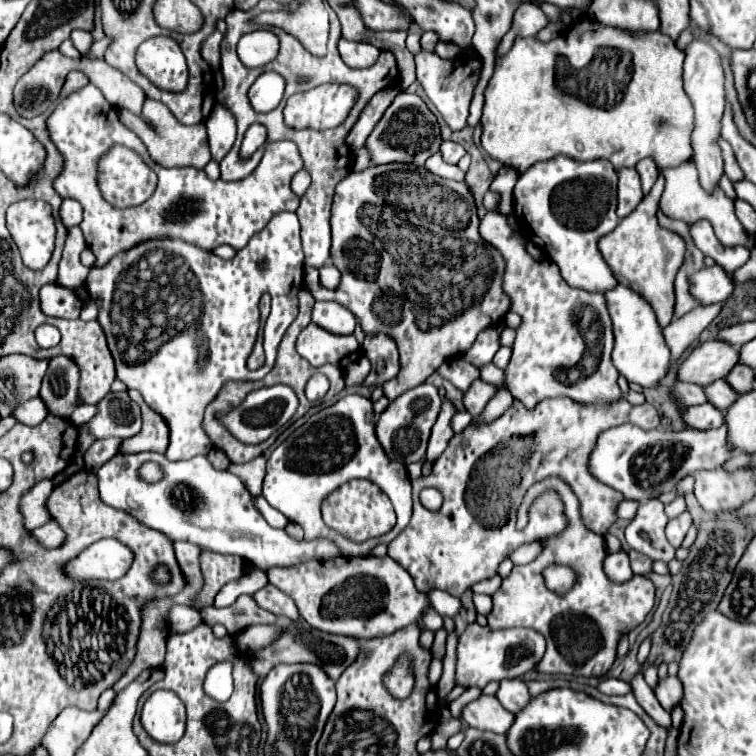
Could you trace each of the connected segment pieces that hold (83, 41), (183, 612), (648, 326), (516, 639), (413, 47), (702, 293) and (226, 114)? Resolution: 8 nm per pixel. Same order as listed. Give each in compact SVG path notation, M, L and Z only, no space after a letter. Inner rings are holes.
M74 30L70 38L72 38L72 42L74 42L74 46L78 48L78 52L80 52L80 54L88 54L88 52L90 52L92 42L94 42L94 38L92 38L92 34L90 34L90 32Z
M174 606L172 610L170 610L170 632L174 634L174 632L188 632L188 630L192 630L194 626L198 626L202 620L200 620L200 616L196 616L196 614L200 614L200 612L196 612L196 610L192 610L192 608L186 608L186 606Z
M618 284L614 290L606 292L606 304L608 312L614 322L614 352L612 362L618 368L622 376L628 378L628 382L638 382L644 388L656 388L660 380L668 374L670 368L670 348L662 336L662 330L656 322L654 310L642 296L638 296L634 290ZM642 354L648 354L648 358L642 360Z
M470 624L458 638L458 666L456 682L462 686L486 686L492 680L518 678L532 670L544 656L544 636L530 628L490 630L480 624Z
M410 30L406 38L407 48L414 54L418 54L421 51L421 32L418 30Z
M710 266L690 276L690 292L700 300L700 304L714 304L728 300L730 292L734 292L736 282L730 272L724 268Z
M216 104L210 118L206 120L206 128L208 128L208 142L210 142L212 158L220 162L226 156L226 152L230 152L236 140L236 120L226 106Z

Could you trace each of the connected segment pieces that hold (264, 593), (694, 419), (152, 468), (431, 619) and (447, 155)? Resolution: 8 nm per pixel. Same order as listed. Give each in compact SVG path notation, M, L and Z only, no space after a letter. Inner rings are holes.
M266 584L264 588L260 588L256 594L252 594L256 604L266 608L268 612L276 614L276 616L286 616L294 622L300 620L300 614L298 614L298 608L296 604L290 600L290 596L286 596L282 590L278 590L276 586L272 584Z
M700 404L700 406L690 406L684 414L684 420L690 428L710 430L710 428L720 428L724 424L724 412L712 408L712 404Z
M148 462L146 466L142 466L142 470L138 472L142 476L142 480L146 480L148 484L156 484L158 480L162 480L162 468L158 468L158 464Z
M430 608L428 614L422 618L422 624L424 624L426 628L430 628L432 632L444 628L444 620L442 620L442 616L438 616L438 612L432 612L432 608Z
M444 142L440 146L440 152L442 152L442 156L444 156L444 160L448 164L458 164L458 160L466 154L466 150L460 144L456 144L456 142Z

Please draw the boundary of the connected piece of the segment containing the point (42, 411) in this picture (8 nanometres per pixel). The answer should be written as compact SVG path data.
M40 398L26 400L18 408L14 408L12 416L18 422L24 422L24 424L40 424L46 418L46 406L44 406L44 402Z

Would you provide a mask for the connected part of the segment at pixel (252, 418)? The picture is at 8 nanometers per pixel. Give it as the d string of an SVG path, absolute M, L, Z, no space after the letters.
M284 384L264 386L256 392L250 392L238 408L224 414L222 424L244 444L260 444L268 440L280 426L284 426L294 416L296 408L298 408L298 398L290 386L284 386Z

